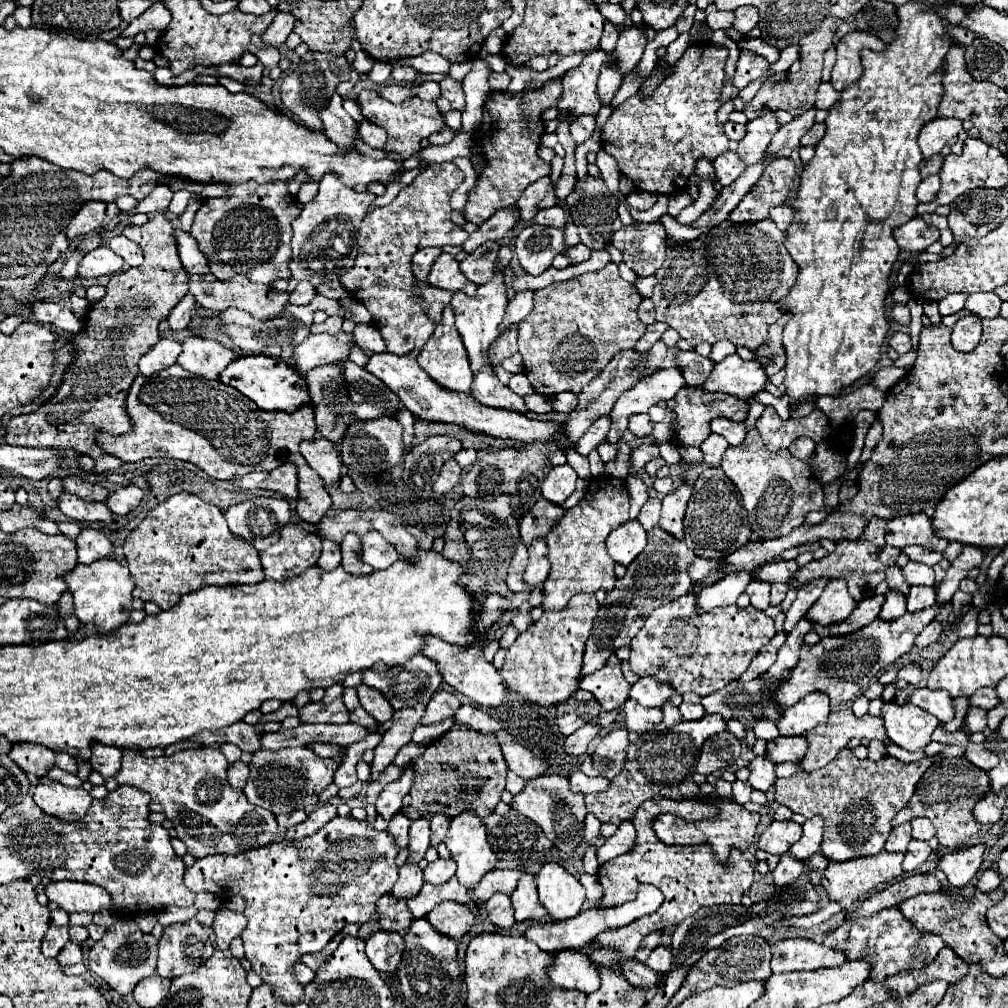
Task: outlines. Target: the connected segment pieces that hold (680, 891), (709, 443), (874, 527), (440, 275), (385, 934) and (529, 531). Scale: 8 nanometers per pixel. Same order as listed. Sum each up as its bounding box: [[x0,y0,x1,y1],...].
[[597,799,753,957],[701,433,729,467],[791,517,901,601],[429,253,477,297],[367,929,405,975],[519,499,563,547]]

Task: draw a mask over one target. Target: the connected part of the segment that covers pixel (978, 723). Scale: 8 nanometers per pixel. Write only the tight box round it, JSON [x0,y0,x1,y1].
[965,707,987,733]

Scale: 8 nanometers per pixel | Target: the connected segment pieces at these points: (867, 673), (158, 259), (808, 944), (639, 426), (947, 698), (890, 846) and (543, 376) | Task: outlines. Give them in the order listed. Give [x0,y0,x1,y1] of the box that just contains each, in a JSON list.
[[775,603,943,707],[5,213,189,473],[773,939,847,973],[629,415,653,437],[911,689,955,721],[885,825,911,853],[519,263,647,397]]

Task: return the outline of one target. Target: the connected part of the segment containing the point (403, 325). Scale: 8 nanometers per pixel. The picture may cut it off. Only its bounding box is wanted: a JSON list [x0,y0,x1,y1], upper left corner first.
[339,163,469,355]

